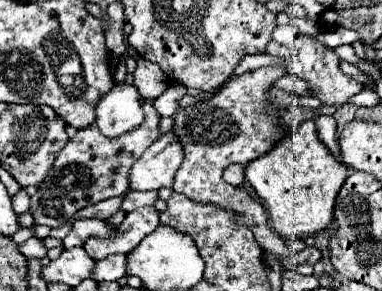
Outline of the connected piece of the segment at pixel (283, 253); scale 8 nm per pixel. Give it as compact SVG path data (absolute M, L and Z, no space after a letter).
M270 65L260 67L256 71L248 71L240 77L230 77L214 97L204 99L186 109L178 109L174 113L174 129L176 129L174 133L180 137L186 157L180 169L176 171L176 181L172 187L176 193L184 193L194 201L214 203L232 209L236 213L242 213L258 245L264 245L266 251L278 255L280 259L290 259L292 251L288 249L284 237L280 237L280 233L276 233L268 225L268 215L264 207L252 197L248 197L248 193L224 183L222 179L222 171L228 165L232 163L246 165L248 161L264 155L292 129L292 127L278 127L280 111L274 109L274 105L266 103L266 91L284 73L286 69L282 65Z

